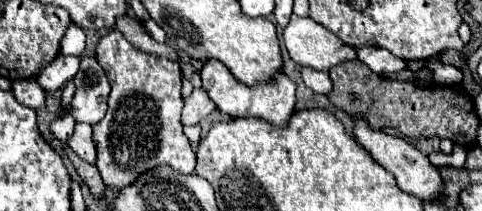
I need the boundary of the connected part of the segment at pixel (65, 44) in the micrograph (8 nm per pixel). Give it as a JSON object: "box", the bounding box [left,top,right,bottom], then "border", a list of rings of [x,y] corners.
{"box":[60,25,84,55],"border":[[[70,25],[64,33],[60,44],[60,53],[64,55],[82,55],[84,51],[84,31],[78,25]]]}

